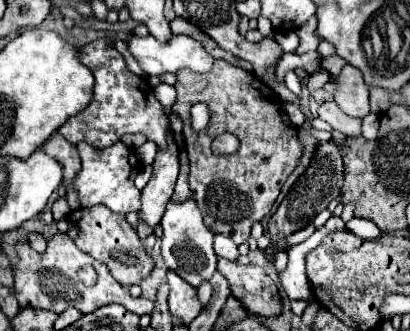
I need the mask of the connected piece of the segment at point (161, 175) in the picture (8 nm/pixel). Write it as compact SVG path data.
M169 133L167 143L169 143L167 149L157 151L157 157L153 161L153 175L141 191L139 217L149 227L159 225L159 221L165 213L165 205L173 195L175 179L179 173L179 149L177 149L171 133Z

